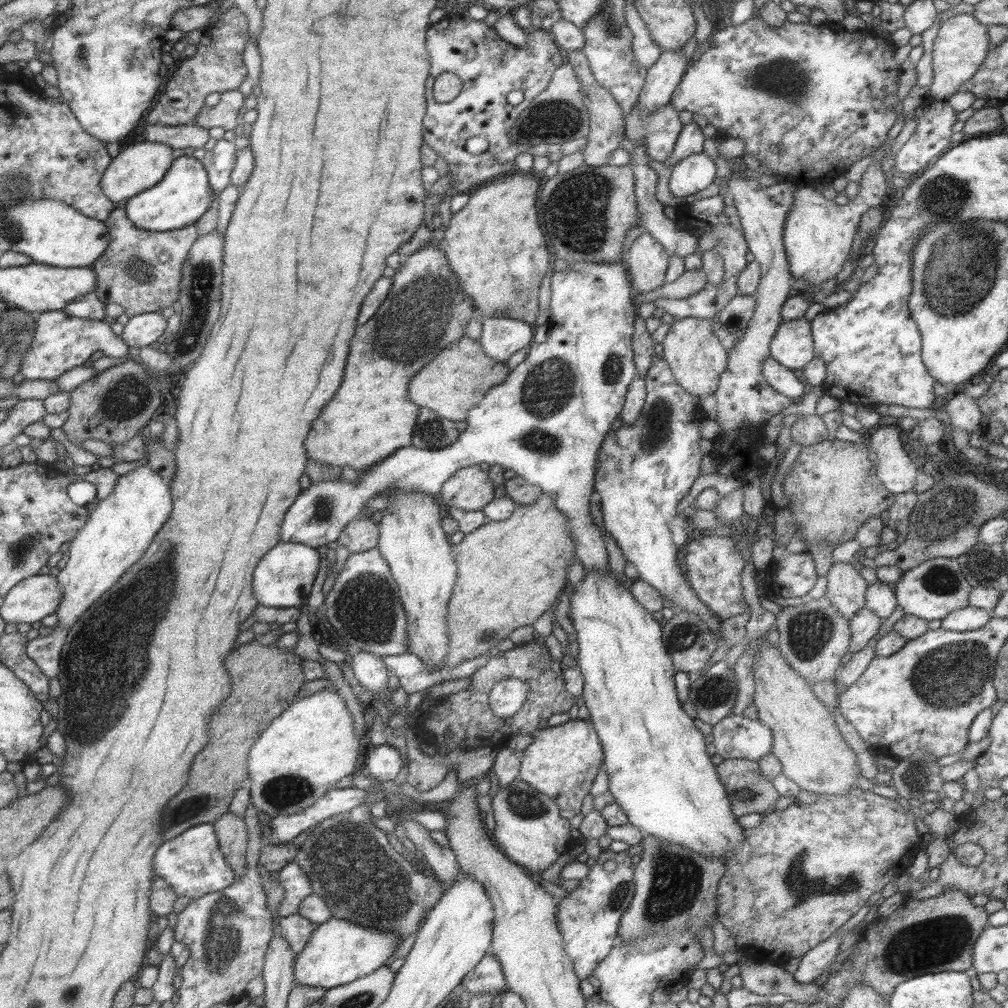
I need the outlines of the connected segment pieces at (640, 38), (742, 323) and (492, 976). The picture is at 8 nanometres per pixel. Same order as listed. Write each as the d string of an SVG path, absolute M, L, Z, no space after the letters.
M633 4L624 8L627 26L632 34L631 52L633 58L639 66L649 69L662 54L661 48L657 48L657 43L652 39L650 30L645 26L639 13Z
M736 294L718 312L717 322L729 330L746 328L755 310L755 296Z
M491 952L483 956L482 960L469 972L465 973L460 982L469 995L476 994L502 994L506 988L503 969L497 958Z

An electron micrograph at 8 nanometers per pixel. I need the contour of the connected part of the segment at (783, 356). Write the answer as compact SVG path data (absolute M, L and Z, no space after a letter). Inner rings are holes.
M804 316L783 321L770 342L769 356L785 368L803 368L814 357L810 321Z

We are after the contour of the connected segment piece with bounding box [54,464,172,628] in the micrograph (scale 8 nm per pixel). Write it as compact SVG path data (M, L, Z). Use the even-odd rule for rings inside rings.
M148 464L117 478L109 496L97 503L70 542L68 559L55 576L60 589L60 601L54 610L57 618L55 627L70 628L85 610L141 558L168 519L171 509L168 483L151 471Z

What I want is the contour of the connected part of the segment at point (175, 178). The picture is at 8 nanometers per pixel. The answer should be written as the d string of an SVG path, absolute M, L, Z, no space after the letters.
M181 155L173 159L163 178L155 186L142 190L121 206L126 217L141 230L163 232L193 224L216 200L208 186L207 173L199 159Z

